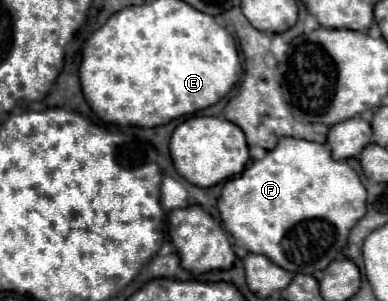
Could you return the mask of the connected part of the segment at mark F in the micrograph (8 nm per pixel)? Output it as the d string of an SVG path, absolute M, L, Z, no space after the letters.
M282 137L264 159L252 161L242 175L230 179L222 187L218 210L224 229L232 235L238 247L266 255L286 271L316 275L340 255L346 247L350 229L366 215L366 189L346 161L332 159L328 145Z

